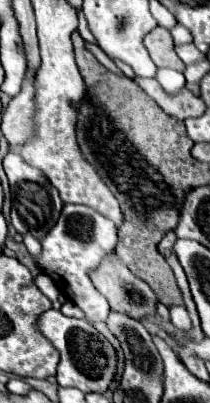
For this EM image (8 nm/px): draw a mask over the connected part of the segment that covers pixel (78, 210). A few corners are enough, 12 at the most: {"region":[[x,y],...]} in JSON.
{"region":[[65,205],[41,239],[37,267],[83,309],[111,307],[89,271],[115,253],[117,227]]}

